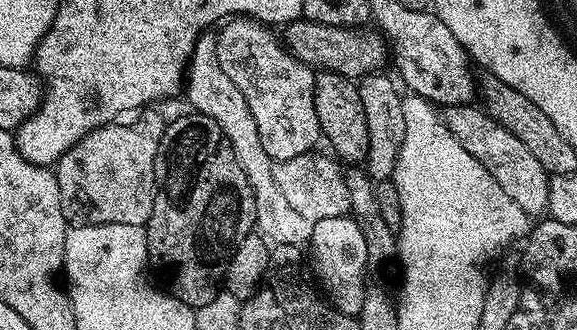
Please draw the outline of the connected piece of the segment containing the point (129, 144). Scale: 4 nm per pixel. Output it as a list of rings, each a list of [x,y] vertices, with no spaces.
[[[147,107],[130,119],[119,119],[94,129],[55,162],[53,172],[61,191],[63,214],[68,222],[146,226],[149,215],[153,215],[157,188],[155,160],[165,128],[165,120],[155,111]]]

